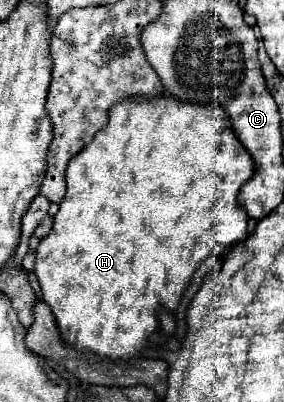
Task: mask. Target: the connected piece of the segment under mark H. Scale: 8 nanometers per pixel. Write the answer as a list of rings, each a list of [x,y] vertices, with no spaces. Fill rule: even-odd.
[[[162,96],[158,98],[158,102],[120,102],[118,106],[112,106],[110,122],[92,138],[90,146],[80,150],[68,162],[68,170],[66,170],[68,192],[60,202],[58,214],[54,216],[52,232],[40,240],[40,246],[36,250],[34,274],[38,276],[44,302],[52,308],[62,342],[74,346],[74,350],[78,352],[94,352],[96,356],[108,358],[110,362],[140,358],[148,338],[158,330],[158,322],[160,322],[158,310],[164,308],[170,314],[174,314],[182,300],[182,294],[190,286],[194,270],[197,270],[209,256],[219,258],[230,246],[242,244],[248,238],[248,230],[246,230],[248,214],[244,206],[238,202],[238,192],[242,184],[252,178],[252,174],[254,174],[254,162],[250,154],[244,150],[244,146],[238,142],[238,138],[234,136],[226,112],[220,108],[178,102],[170,96]]]

